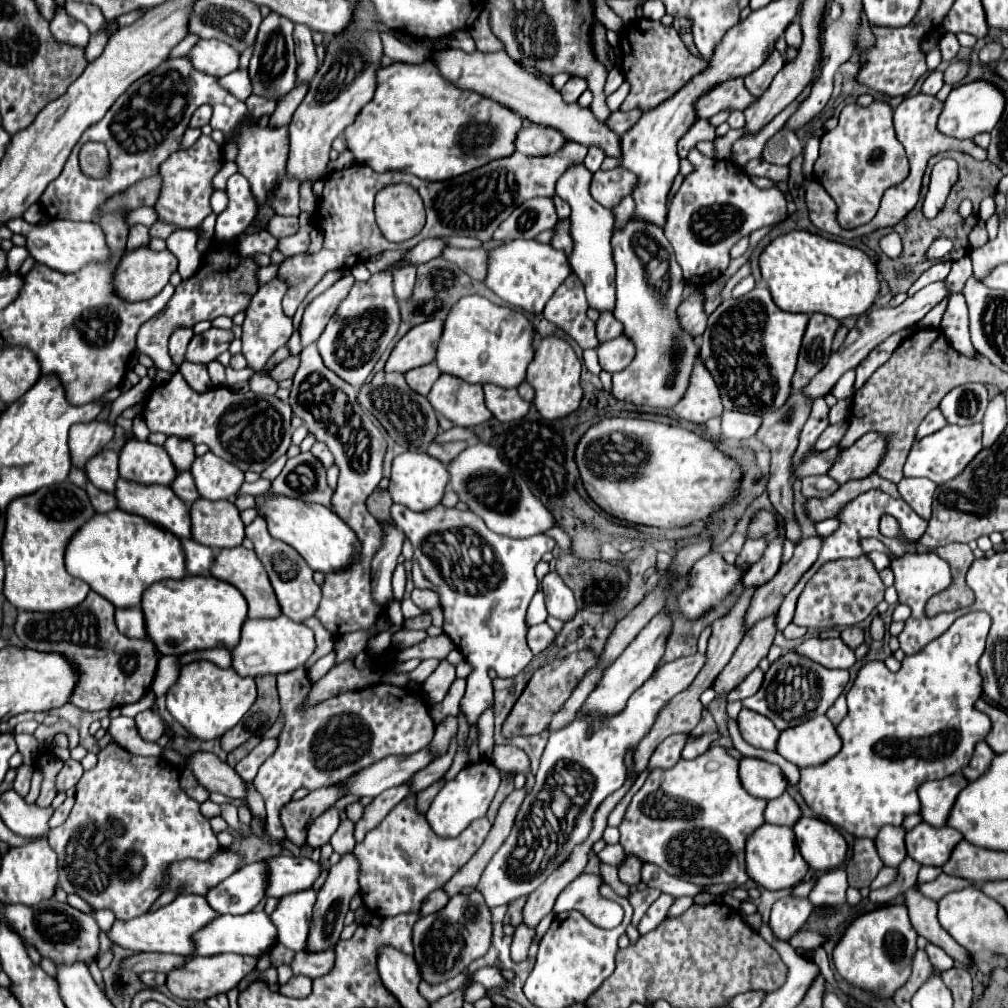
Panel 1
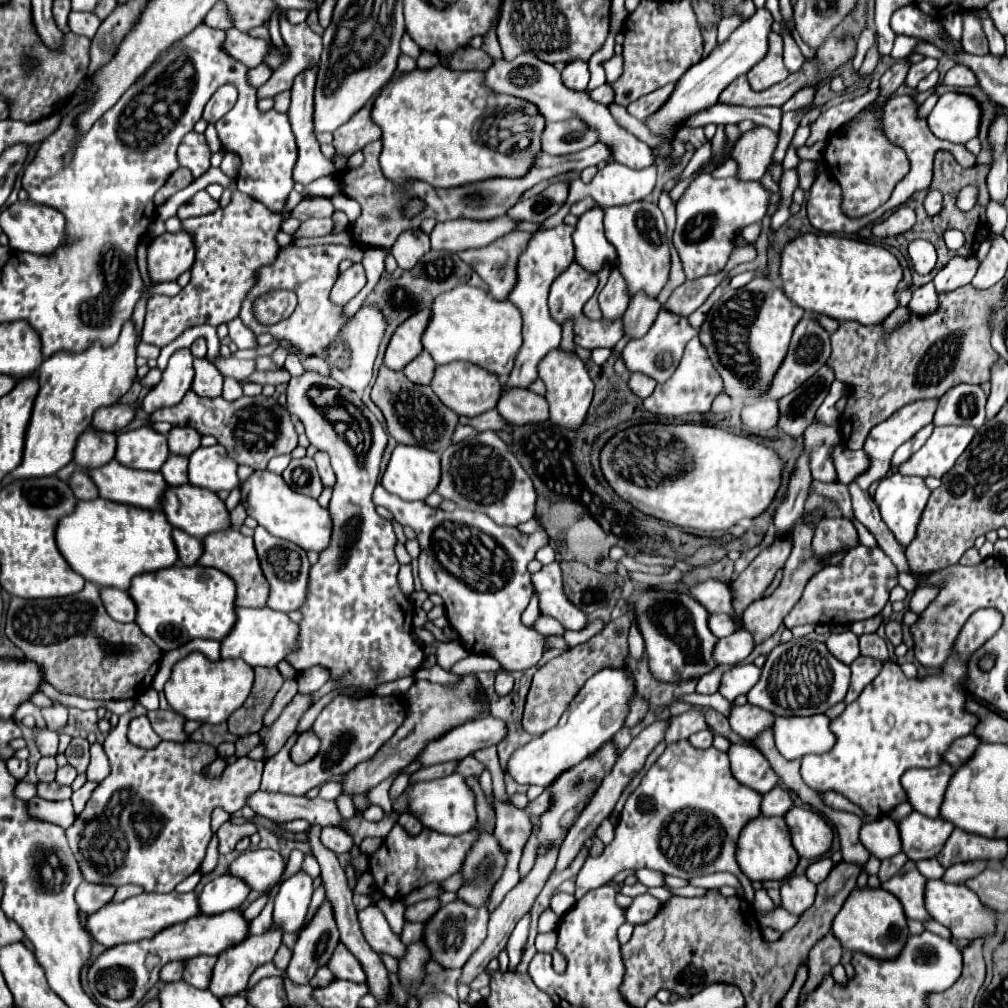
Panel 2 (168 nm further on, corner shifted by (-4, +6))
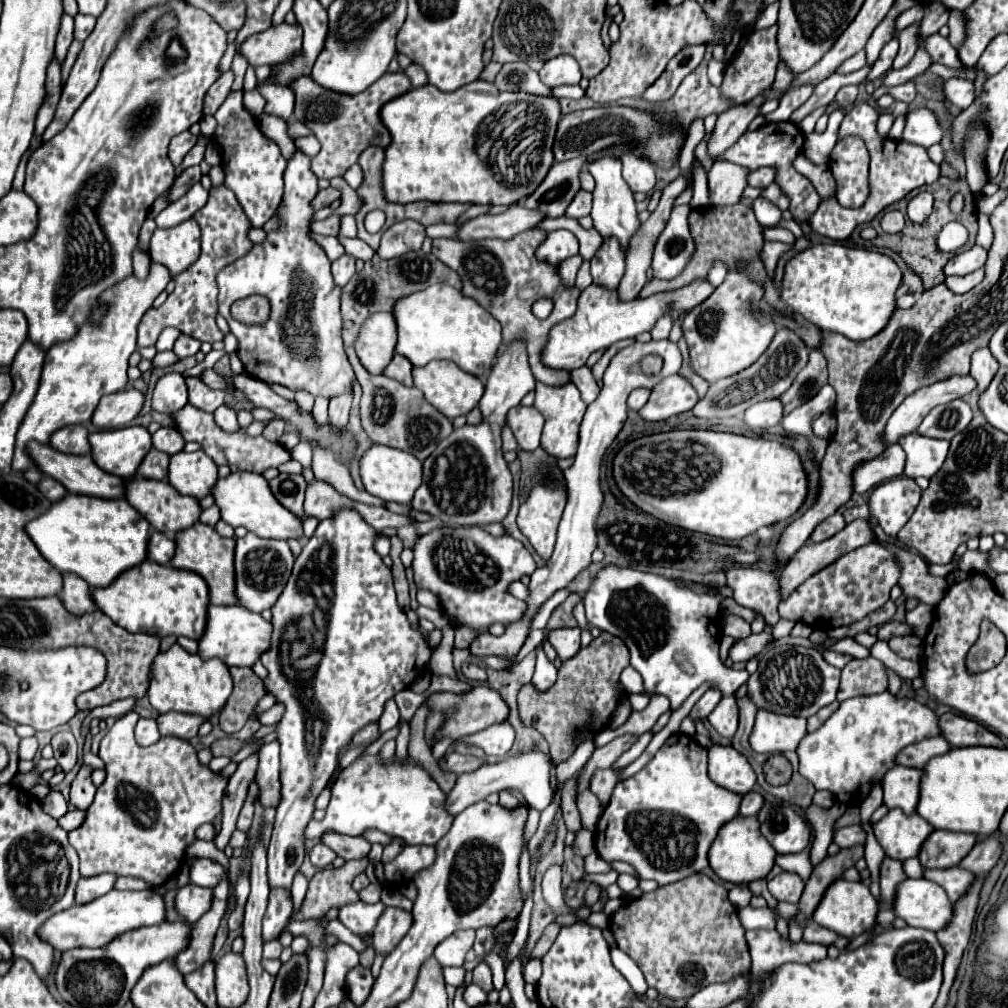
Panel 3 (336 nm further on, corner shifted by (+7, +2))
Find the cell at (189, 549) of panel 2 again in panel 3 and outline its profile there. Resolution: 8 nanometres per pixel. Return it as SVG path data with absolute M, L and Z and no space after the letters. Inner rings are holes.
M154 531L150 535L150 543L148 543L148 559L158 561L158 563L168 563L172 555L174 555L174 541L168 539L166 535Z

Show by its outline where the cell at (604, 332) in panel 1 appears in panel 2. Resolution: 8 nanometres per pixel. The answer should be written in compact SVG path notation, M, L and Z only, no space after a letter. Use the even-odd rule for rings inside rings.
M613 269L607 285L599 293L599 307L603 311L603 319L621 319L627 305L629 305L629 297L627 297L625 279L617 269Z

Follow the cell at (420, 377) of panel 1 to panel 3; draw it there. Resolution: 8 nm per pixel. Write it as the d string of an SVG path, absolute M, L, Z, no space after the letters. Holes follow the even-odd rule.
M394 355L382 375L396 379L398 383L402 383L406 387L412 387L412 363L402 355Z

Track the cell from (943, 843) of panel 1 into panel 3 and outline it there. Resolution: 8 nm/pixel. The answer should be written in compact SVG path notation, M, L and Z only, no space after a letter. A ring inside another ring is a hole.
M890 809L878 823L872 825L874 835L886 857L892 859L910 859L918 857L918 851L934 827L922 819L918 813L906 815L902 809Z

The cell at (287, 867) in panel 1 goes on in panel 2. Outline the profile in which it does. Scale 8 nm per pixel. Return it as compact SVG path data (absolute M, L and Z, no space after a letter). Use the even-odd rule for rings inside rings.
M249 849L231 863L229 873L243 879L257 893L271 893L279 885L285 867L287 863L279 851Z

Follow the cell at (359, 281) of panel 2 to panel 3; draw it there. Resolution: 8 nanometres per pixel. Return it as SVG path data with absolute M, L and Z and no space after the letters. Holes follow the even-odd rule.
M344 253L336 261L332 261L332 275L334 275L334 283L344 287L350 281L350 277L354 275L354 257Z

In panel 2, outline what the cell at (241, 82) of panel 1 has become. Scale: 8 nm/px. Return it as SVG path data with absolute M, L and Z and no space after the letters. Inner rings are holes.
M263 63L257 69L247 71L247 83L251 87L261 87L269 77L271 77L271 69L267 65L263 65Z

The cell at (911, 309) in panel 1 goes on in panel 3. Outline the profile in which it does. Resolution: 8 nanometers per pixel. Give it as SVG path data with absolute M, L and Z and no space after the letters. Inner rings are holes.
M974 245L972 249L962 251L956 257L952 257L946 263L944 273L946 275L966 275L966 273L972 273L972 271L984 267L986 257L988 257L988 251L984 247L980 247L980 245Z

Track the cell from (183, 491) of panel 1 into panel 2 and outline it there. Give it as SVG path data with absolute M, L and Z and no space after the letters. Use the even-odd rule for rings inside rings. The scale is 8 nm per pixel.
M169 455L169 459L163 465L163 477L171 487L181 487L185 483L189 483L187 479L187 459L181 455Z

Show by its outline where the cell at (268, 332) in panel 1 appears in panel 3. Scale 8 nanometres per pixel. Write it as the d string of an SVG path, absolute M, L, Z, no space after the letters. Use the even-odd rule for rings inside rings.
M296 151L288 161L284 181L284 195L276 209L278 229L270 231L264 243L254 245L242 259L226 265L216 275L220 289L218 311L228 321L230 333L238 339L238 359L248 375L270 385L284 385L292 391L308 391L314 399L332 399L352 391L356 375L340 337L340 289L332 279L330 259L308 235L314 217L312 199L318 193L318 179L310 171L310 157ZM296 285L300 285L300 295L292 299ZM250 295L264 295L270 301L270 317L264 325L244 325L230 315L232 303Z

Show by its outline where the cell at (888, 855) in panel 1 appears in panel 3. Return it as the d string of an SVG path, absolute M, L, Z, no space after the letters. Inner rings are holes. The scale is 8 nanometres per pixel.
M848 825L834 831L834 843L838 847L854 847L858 843L866 841L866 833L860 825Z

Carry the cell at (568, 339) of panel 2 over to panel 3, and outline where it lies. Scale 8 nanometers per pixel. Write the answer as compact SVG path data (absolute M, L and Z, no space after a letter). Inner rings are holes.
M530 229L508 241L502 239L484 239L484 241L460 241L456 237L438 237L432 239L432 253L454 269L462 279L462 293L480 303L498 323L502 325L502 339L524 339L530 355L530 369L534 377L550 387L564 385L570 381L568 371L552 371L540 363L540 351L548 339L548 331L552 325L568 319L576 311L576 301L580 295L578 287L568 287L562 283L558 275L558 265L542 263L536 259L536 249L542 239L546 239L546 231ZM540 297L548 297L554 301L554 309L548 319L540 321L532 315L532 303Z

